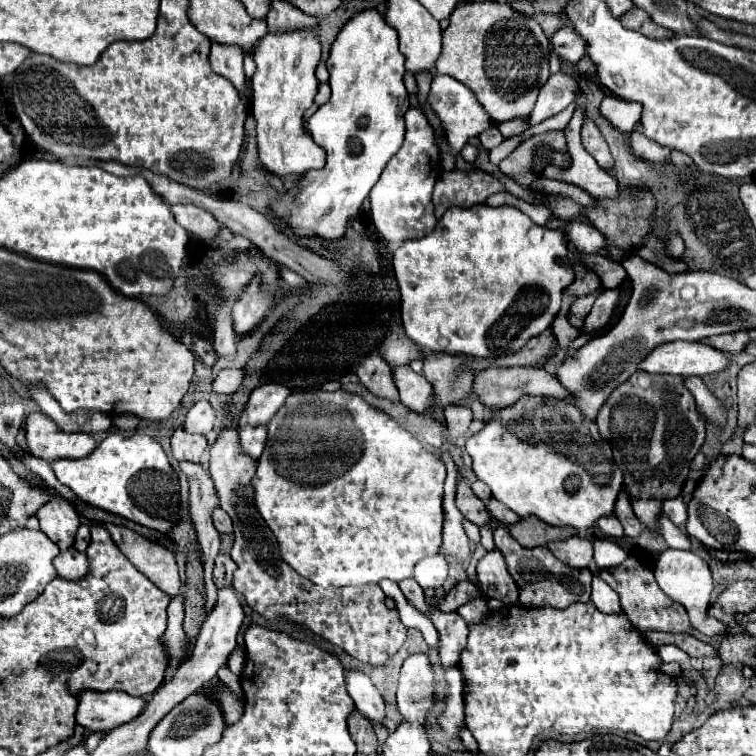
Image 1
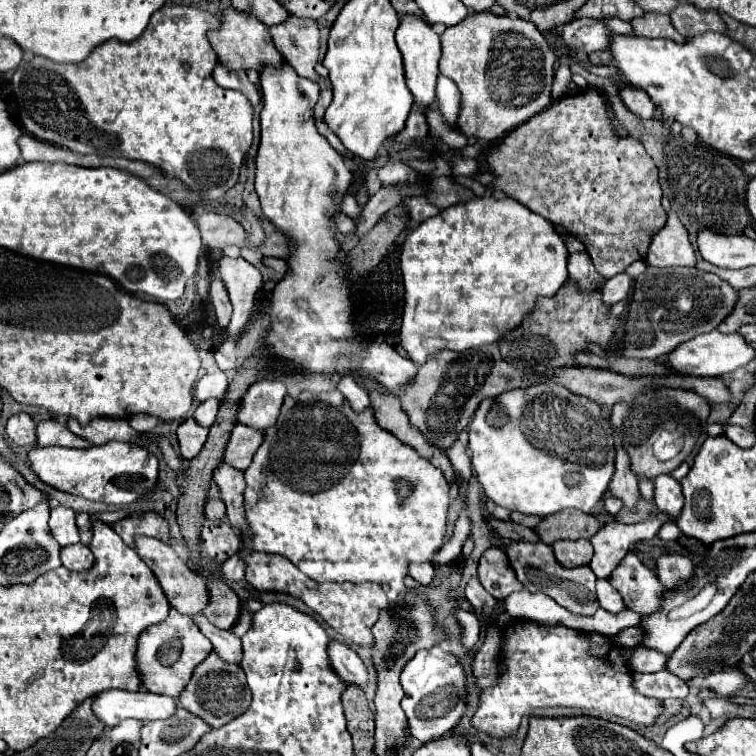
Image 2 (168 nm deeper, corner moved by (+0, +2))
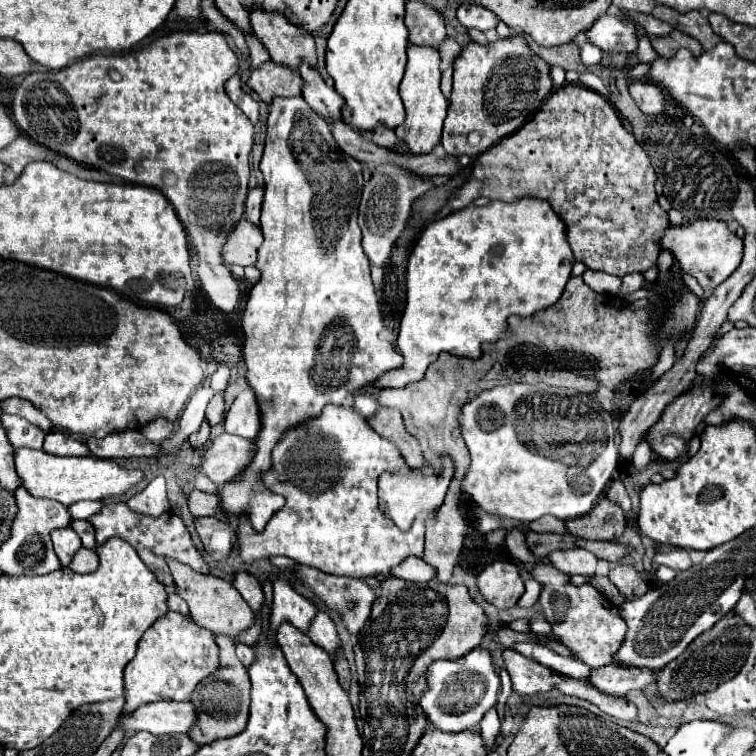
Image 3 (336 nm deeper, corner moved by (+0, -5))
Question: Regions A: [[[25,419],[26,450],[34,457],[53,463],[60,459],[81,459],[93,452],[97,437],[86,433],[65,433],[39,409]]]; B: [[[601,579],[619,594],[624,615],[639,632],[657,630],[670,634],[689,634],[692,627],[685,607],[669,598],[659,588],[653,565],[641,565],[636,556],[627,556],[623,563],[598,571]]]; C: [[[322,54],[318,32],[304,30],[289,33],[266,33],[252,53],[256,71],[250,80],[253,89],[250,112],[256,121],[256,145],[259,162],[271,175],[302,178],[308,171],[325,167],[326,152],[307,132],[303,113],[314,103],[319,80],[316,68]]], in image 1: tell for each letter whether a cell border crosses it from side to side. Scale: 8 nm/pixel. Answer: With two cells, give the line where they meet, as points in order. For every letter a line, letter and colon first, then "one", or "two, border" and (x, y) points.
A: one
B: one
C: one

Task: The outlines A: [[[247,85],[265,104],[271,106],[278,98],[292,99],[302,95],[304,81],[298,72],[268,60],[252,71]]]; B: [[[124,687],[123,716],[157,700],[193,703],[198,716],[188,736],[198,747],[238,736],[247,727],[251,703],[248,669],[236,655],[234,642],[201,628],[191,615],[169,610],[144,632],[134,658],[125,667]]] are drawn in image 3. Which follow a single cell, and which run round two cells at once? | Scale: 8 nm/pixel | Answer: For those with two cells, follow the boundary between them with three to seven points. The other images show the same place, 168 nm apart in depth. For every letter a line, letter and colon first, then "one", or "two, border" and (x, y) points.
A: one
B: two, border (214, 635), (213, 637), (219, 652), (219, 667), (195, 687), (190, 695), (190, 700)

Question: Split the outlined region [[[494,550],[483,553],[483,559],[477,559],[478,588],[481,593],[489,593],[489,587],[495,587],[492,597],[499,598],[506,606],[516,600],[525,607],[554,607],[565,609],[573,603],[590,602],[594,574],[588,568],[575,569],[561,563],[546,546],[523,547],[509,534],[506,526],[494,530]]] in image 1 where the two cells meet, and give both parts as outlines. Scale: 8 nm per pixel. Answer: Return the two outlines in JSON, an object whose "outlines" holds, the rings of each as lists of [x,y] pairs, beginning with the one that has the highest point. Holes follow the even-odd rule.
{"outlines":[[[[506,526],[494,530],[494,544],[503,554],[509,574],[515,580],[522,606],[565,609],[573,603],[590,602],[594,574],[588,568],[575,569],[561,563],[546,546],[523,547],[509,534]]],[[[497,548],[483,553],[483,559],[477,559],[478,588],[481,593],[489,593],[489,587],[495,587],[492,597],[499,598],[506,606],[514,604],[519,597],[515,580],[509,574],[503,554]]]]}

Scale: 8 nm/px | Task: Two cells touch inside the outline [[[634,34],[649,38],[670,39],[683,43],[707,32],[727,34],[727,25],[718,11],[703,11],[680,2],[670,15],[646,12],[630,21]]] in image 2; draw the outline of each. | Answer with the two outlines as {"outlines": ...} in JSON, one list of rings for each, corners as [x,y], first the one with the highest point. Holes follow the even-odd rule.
{"outlines":[[[[680,2],[669,15],[680,35],[691,39],[707,32],[727,34],[727,25],[718,11],[703,11],[695,5]]],[[[646,12],[641,17],[630,21],[634,34],[649,38],[670,39],[675,43],[683,43],[686,37],[680,35],[671,22],[669,15]]]]}

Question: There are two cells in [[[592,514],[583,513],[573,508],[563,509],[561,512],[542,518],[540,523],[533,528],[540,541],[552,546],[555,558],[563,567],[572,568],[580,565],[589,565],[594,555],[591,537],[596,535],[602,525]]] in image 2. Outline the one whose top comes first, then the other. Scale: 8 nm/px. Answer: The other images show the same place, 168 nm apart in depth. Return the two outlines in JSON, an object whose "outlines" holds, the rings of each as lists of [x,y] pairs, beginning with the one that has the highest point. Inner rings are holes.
{"outlines":[[[[567,508],[542,518],[533,530],[541,542],[553,546],[558,540],[591,540],[602,527],[599,522],[592,514]]],[[[589,539],[558,540],[552,551],[563,567],[572,568],[589,565],[594,555],[594,547]]]]}

